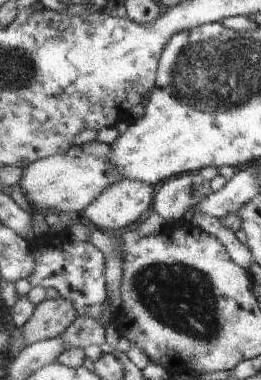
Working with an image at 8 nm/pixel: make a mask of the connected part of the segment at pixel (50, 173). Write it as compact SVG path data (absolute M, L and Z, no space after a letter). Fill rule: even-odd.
M84 154L77 158L53 155L25 168L25 174L18 184L34 211L56 210L60 214L67 213L72 217L78 217L103 194L105 188L119 180L123 180L123 174L117 172L117 168L104 158Z

